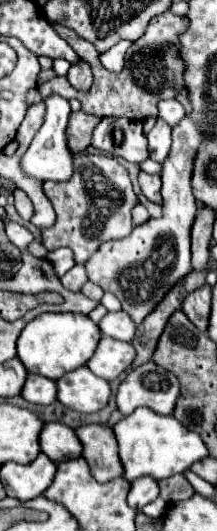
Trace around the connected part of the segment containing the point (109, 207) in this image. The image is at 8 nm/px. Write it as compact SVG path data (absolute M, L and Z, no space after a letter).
M90 153L76 155L74 177L66 183L44 181L44 195L54 205L56 223L42 231L42 243L48 251L70 247L76 263L86 263L104 241L122 239L134 229L130 211L138 203L138 197L132 191L128 171L114 157Z

